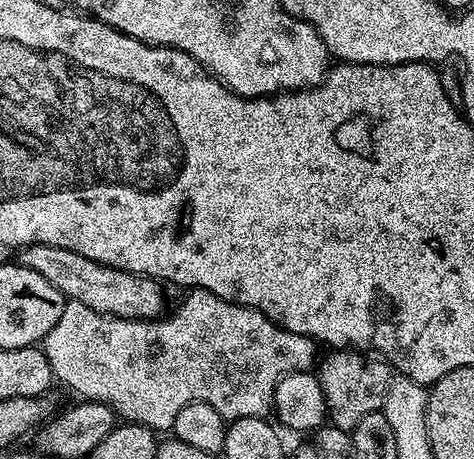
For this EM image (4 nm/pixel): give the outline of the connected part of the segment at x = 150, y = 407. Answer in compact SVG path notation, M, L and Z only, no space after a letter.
M192 289L185 295L188 296L173 311L171 308L167 313L154 319L123 319L114 315L103 315L81 303L65 302L62 317L58 317L58 325L54 325L54 329L50 329L48 336L42 340L42 350L50 361L53 376L59 382L61 379L70 390L77 391L80 394L77 396L81 400L104 403L112 408L121 420L129 423L140 423L143 427L150 427L157 433L163 433L164 430L167 432L172 428L174 417L178 417L178 413L182 413L182 409L186 409L186 405L191 403L205 403L214 409L218 409L218 413L226 421L267 416L273 410L276 387L282 381L282 377L286 377L295 371L313 370L318 359L318 354L316 355L317 340L307 335L290 333L286 328L280 327L274 320L264 316L261 311L255 311L252 307L243 307L237 303L227 303L225 299L220 299L209 291Z

